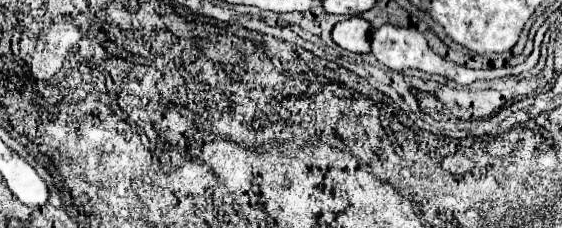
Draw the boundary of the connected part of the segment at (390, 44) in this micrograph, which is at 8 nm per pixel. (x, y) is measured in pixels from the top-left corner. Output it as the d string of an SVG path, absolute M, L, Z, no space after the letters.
M384 24L378 30L372 32L372 54L378 58L378 62L386 64L392 70L406 70L406 68L418 68L430 74L440 74L448 80L458 82L460 86L470 86L476 80L492 80L492 78L500 78L500 76L508 76L508 74L520 74L524 70L530 70L532 66L536 66L536 62L524 62L512 68L492 68L492 70L472 70L466 66L460 66L456 62L444 60L440 54L436 54L428 40L424 38L422 32L418 32L416 28L400 28L400 26L392 26L392 24Z

